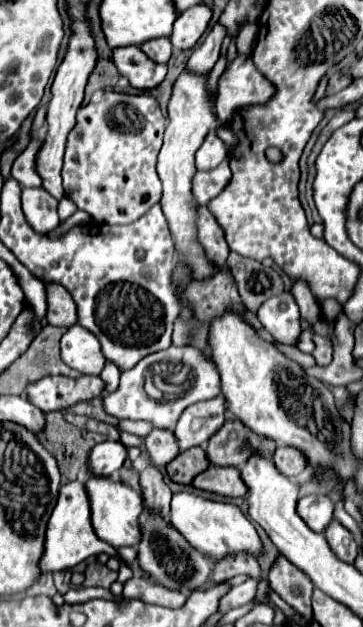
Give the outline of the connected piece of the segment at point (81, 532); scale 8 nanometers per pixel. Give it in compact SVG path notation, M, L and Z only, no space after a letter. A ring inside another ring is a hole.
M74 480L60 488L58 502L56 502L52 516L48 520L44 554L40 558L40 572L42 574L62 572L62 570L68 570L68 568L84 562L90 556L100 554L100 552L106 552L110 557L115 557L119 561L123 560L116 554L112 546L108 546L108 542L102 542L100 538L96 538L92 524L90 524L90 506L88 506L88 496L86 496L84 484Z

